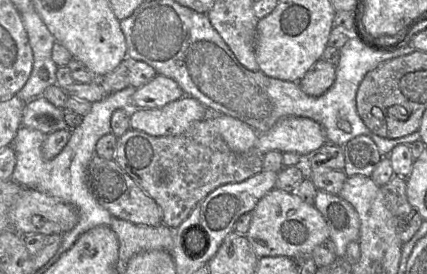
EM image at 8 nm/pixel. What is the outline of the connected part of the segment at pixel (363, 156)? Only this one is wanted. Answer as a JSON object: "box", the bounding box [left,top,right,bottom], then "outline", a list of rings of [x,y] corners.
{"box":[343,135,383,177],"outline":[[[359,135],[343,146],[345,167],[348,177],[353,175],[370,176],[383,155],[375,142],[366,135]]]}

